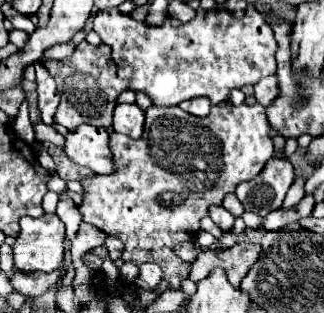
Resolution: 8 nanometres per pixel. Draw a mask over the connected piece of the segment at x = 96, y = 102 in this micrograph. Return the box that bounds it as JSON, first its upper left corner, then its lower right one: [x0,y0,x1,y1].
[47,42,129,130]

